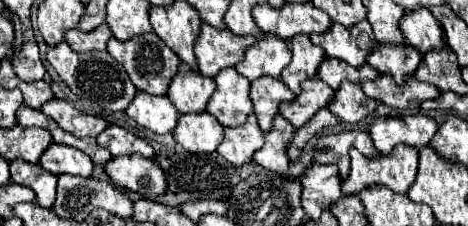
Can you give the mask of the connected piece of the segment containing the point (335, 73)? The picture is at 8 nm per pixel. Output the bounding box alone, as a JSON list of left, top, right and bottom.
[318,58,378,90]

